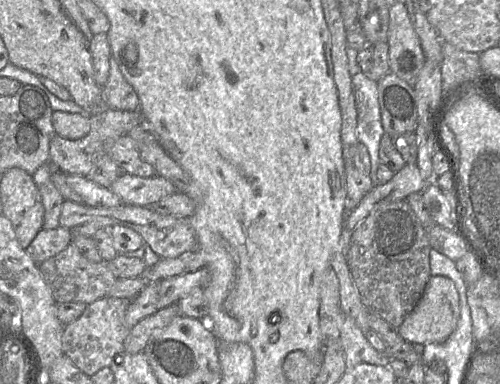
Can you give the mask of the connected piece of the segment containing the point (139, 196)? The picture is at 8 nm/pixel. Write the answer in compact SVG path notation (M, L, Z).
M122 173L110 186L123 204L148 207L177 191L168 179L155 175L144 178Z

